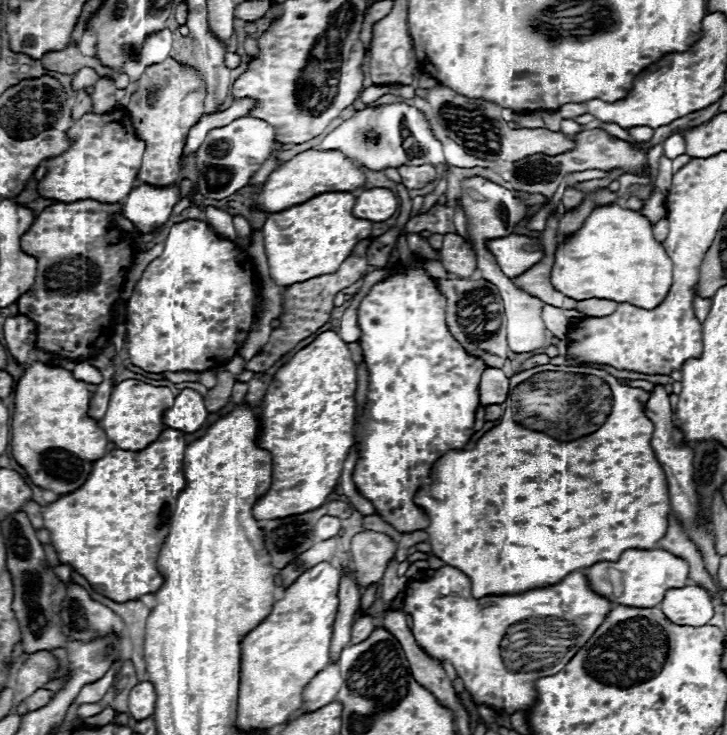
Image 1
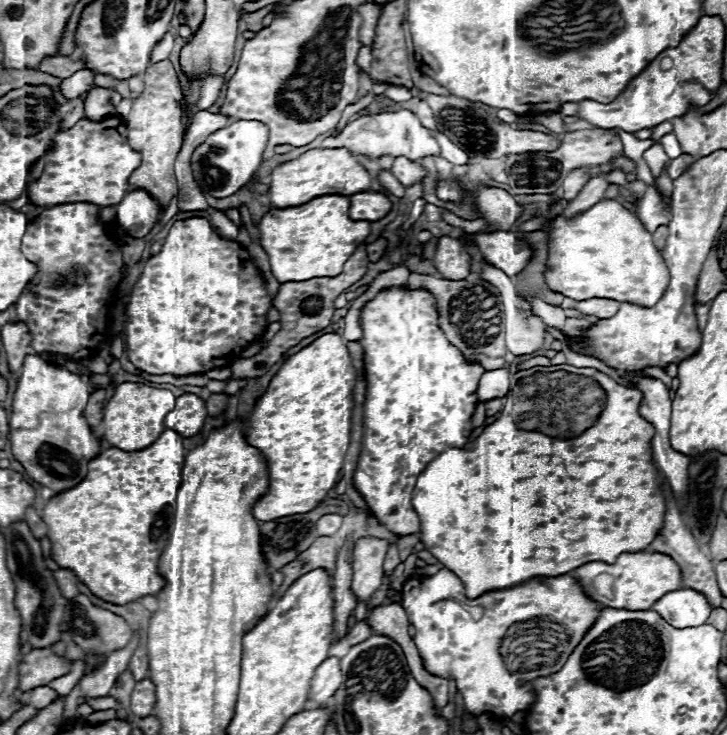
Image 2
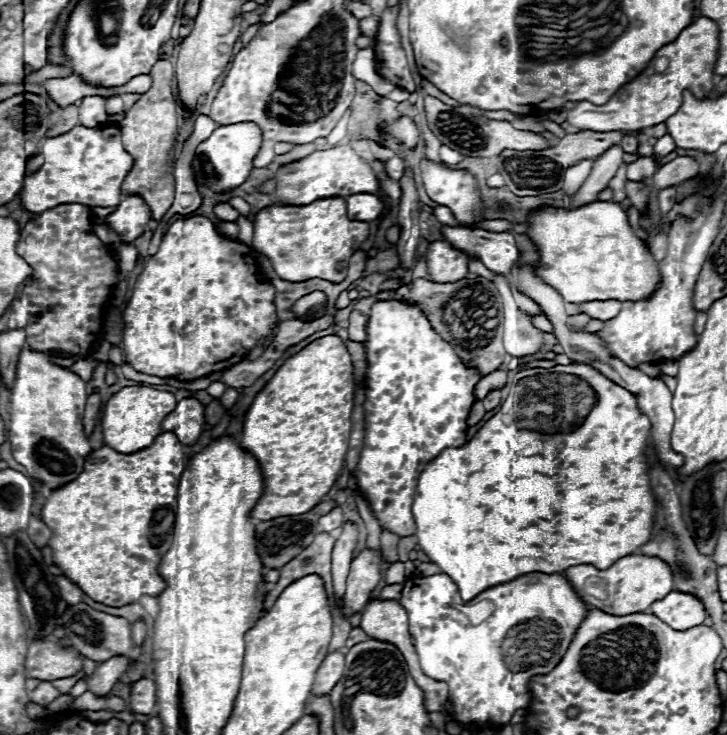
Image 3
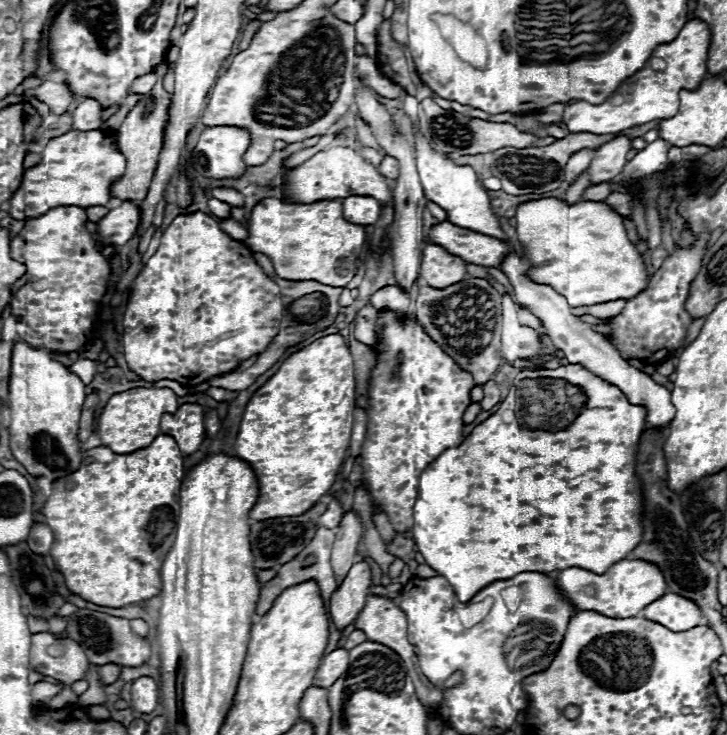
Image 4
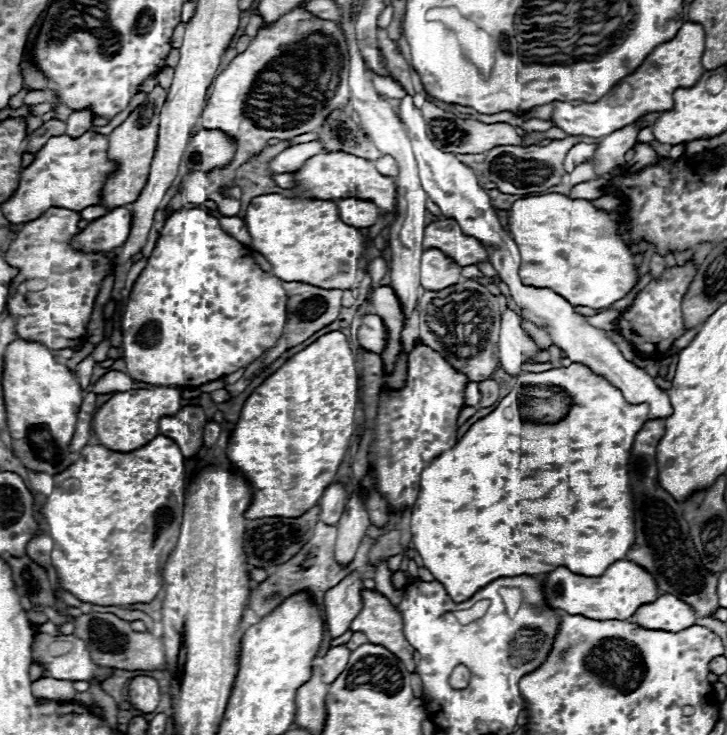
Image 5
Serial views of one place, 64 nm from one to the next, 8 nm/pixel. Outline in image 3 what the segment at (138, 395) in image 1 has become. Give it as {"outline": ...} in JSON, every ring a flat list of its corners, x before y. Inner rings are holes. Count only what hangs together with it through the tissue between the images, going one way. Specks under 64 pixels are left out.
{"outline":[[124,386,120,392,112,394,106,402,102,414,102,434,106,446,122,452,132,454,142,448,148,448,158,434,162,434,162,420,176,408,176,398,172,392,154,390,150,386]]}

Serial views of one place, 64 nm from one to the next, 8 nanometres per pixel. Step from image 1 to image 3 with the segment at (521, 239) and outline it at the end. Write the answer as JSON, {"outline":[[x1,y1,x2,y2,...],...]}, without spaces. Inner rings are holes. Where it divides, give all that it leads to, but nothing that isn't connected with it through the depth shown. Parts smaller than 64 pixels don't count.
{"outline":[[442,228,444,240,454,248,466,252,468,256,478,256,484,266,492,272,510,274,514,264,518,264,520,250,516,248,514,234,510,232,488,232,488,230,468,230,468,228]]}

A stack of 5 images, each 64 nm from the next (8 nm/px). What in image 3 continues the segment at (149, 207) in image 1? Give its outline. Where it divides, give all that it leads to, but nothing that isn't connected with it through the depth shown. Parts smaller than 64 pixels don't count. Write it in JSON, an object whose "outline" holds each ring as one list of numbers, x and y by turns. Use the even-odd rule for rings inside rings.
{"outline":[[138,194,126,196,116,206,116,210,106,218,108,226,116,230,126,242,132,242,138,236,142,236,144,234,142,226,146,226,150,220,152,220,152,212,148,204,144,202,144,198]]}

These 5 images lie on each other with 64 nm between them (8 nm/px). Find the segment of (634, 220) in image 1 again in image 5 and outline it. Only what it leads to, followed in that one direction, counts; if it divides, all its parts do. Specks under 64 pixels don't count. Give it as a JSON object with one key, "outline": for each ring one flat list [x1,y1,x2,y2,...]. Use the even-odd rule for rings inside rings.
{"outline":[[544,194,516,200,510,214,510,232,520,248,522,266,520,278,524,284,536,288,552,288,556,294,564,296,572,306,604,308,624,298,638,282,638,266,634,264,632,250,624,244,618,234,618,222,606,210,596,208,588,200,572,200,562,194]]}

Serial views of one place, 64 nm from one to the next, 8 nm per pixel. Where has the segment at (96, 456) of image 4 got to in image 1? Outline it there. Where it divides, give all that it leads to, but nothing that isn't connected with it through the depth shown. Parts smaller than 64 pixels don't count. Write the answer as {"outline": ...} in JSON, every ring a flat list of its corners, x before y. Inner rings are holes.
{"outline":[[166,428,156,442,144,450,112,450,104,458,92,464,88,480,72,494,60,496,58,502,44,506,42,518,44,528,50,530,50,542,58,552,60,562,70,564,78,574,82,574,96,592,114,600,128,602,138,600,144,594,154,594,162,584,164,576,156,568,158,552,168,534,170,516,174,512,174,502,186,486,182,460,184,460,186,440,180,430]]}

